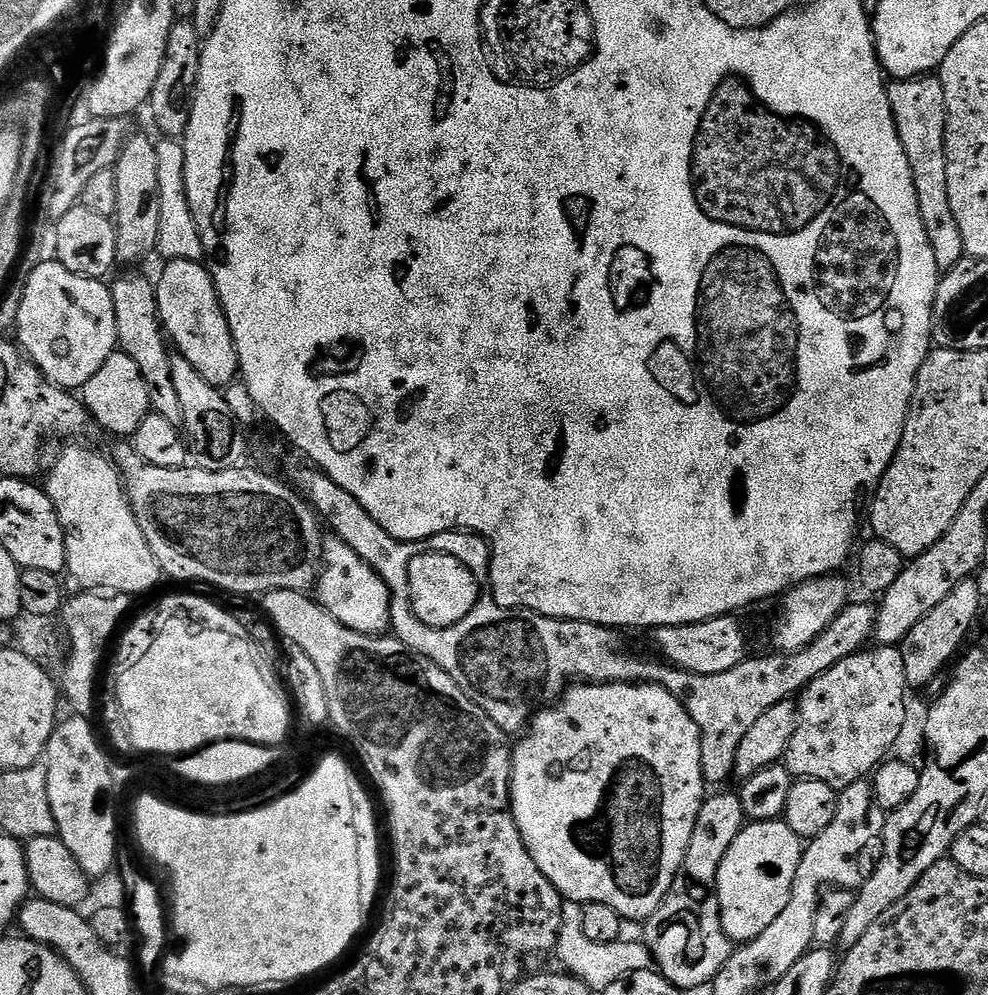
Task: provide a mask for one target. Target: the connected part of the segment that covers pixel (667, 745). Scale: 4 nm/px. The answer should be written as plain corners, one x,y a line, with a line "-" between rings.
580,682
569,687
555,704
537,712
517,740
520,741
515,741
512,749
512,813
522,834
522,842
526,842
526,850
530,850
530,858
538,862
538,870
550,878
565,901
580,905
602,902
606,906
614,906
614,910
618,910
625,921
648,921
672,889
690,846
690,834
694,834
694,822
698,822
698,814
706,799
700,731
698,726
694,726
694,718
690,718
684,703
674,698
674,694
670,694
670,690
661,684

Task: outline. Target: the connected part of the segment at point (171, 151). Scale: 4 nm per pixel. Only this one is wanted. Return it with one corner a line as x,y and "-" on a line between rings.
160,138
156,140
158,150
158,242
156,252
169,260
205,259
202,246
202,234
198,234
198,222
194,222
194,214
190,210
190,198
186,198
186,150
183,143
176,138

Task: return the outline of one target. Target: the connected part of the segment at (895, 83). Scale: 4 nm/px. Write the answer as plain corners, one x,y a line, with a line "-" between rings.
936,74
892,80
888,84
888,101
902,150
906,150
906,162
910,162
910,174
914,174
918,210
922,214
922,226
926,226
926,238
930,238
930,250
934,250
934,262
938,262
941,273
946,273
958,266
966,256
962,230
958,230
958,218
954,218
954,210
950,210
950,186
946,186
946,90
942,90
942,82

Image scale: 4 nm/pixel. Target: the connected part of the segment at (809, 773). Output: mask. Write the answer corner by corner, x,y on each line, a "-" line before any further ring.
868,646
850,658
842,658
842,662
830,666
799,693
796,729
782,761
784,767
793,778
821,780
837,790
865,779
889,759
888,751
899,742
908,720
908,695
910,689
899,647

